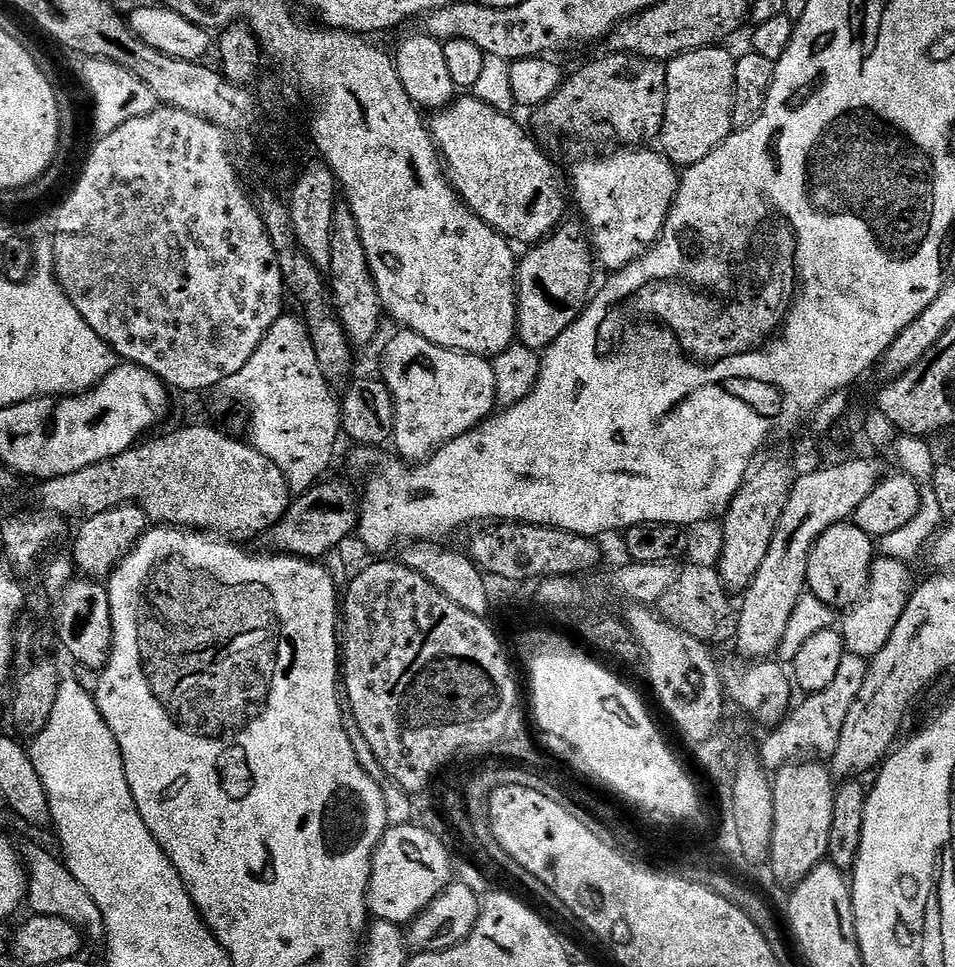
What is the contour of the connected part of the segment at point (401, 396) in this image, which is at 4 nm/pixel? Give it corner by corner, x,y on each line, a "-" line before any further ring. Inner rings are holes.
399,329
396,332
380,356
380,378
391,392
394,404
394,425
390,440
396,448
395,453
402,460
410,464
423,463
431,459
440,446
485,422
495,411
498,402
497,383
494,381
492,363
487,357
438,347
437,344
408,329

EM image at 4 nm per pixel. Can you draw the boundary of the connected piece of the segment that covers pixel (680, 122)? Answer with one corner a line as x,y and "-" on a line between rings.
724,46
696,48
667,61
664,129
660,131
658,140
664,143
662,151
673,164
696,164
732,135
736,62
737,57
731,56

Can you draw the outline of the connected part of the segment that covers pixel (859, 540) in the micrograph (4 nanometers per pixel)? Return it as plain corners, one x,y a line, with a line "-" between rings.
845,522
827,528
816,540
808,555
807,591
817,596
833,610
844,610
859,599
868,582
868,572
874,559
874,540
855,523

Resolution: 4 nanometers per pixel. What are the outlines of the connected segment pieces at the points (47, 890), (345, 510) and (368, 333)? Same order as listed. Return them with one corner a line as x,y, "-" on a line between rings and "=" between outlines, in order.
36,844
23,845
22,856
26,861
26,871
28,874
28,895
26,897
27,907
32,907
31,911
38,916
53,916
64,919
79,930
86,930
92,936
98,938
104,936
104,919
102,910
94,906
94,898
82,890
82,882
70,874
70,870
64,865
63,859
51,856
44,848
39,848
=
340,480
329,484
317,483
316,487
297,495
291,501
288,512
273,525
270,531
277,553
285,556
301,556
304,560
319,561
328,552
338,548
358,528
358,492
=
343,202
337,203
334,207
330,249
330,266
327,273
328,278
331,278
328,280
328,288
332,304
349,343
359,348
375,338
380,326
383,304
377,293
376,284
372,280
372,272
369,270
365,247
362,246
357,223
354,222
353,214
347,204

